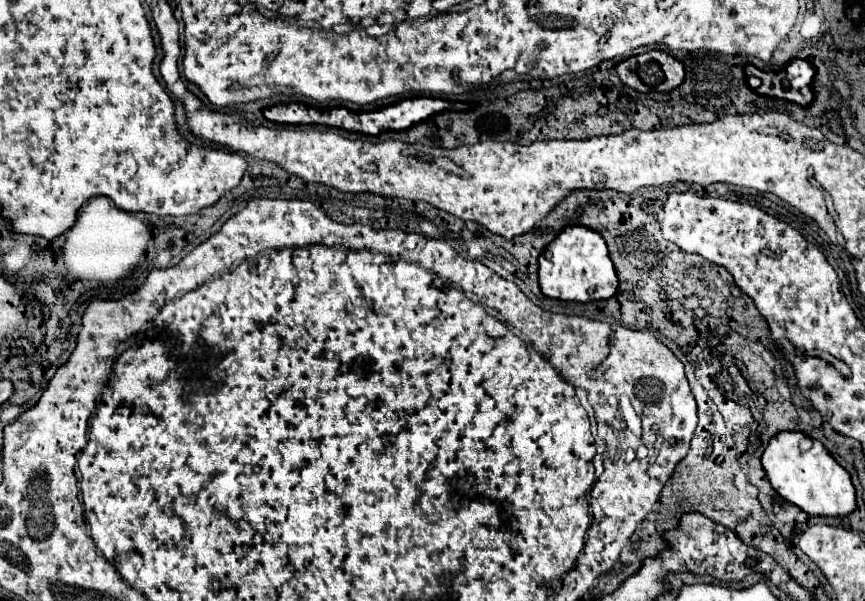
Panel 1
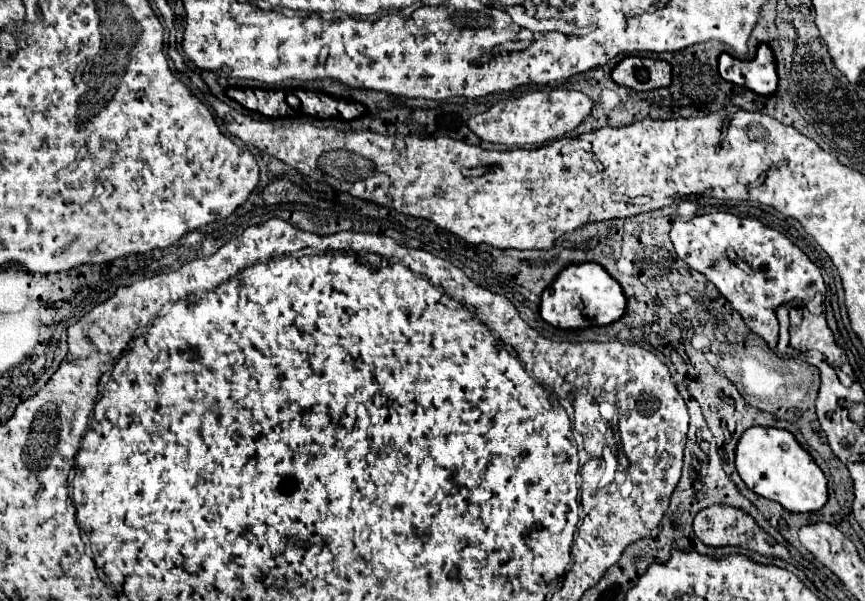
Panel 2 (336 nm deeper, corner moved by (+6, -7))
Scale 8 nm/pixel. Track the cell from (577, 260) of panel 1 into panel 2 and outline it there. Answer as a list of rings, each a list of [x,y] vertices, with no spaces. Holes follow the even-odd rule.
[[[596,262],[566,266],[544,290],[540,302],[542,318],[556,328],[590,328],[616,322],[624,314],[626,296],[622,286]]]

